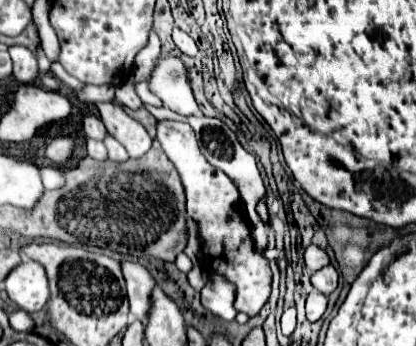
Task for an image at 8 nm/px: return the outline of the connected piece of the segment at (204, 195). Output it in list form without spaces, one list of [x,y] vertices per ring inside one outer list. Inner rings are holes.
[[[159,121],[157,139],[177,167],[187,197],[187,215],[197,223],[201,241],[201,265],[235,285],[235,309],[249,317],[259,315],[271,295],[271,267],[263,251],[255,247],[251,225],[243,215],[237,185],[215,169],[199,151],[195,131],[187,123]]]

